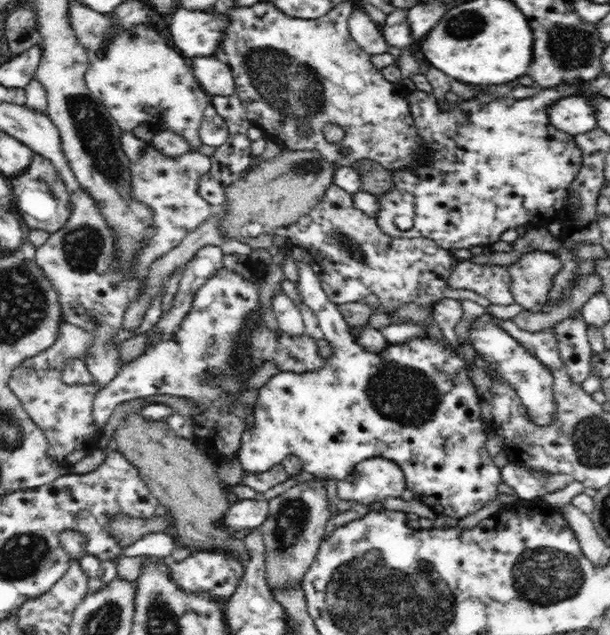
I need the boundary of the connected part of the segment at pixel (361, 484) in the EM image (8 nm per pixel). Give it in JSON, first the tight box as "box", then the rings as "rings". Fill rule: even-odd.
{"box":[336,456,407,505],"rings":[[[378,456],[358,462],[346,479],[337,481],[336,489],[341,500],[370,505],[374,502],[381,502],[387,497],[399,498],[403,491],[407,490],[407,481],[397,463],[392,460],[383,460],[382,456]]]}

